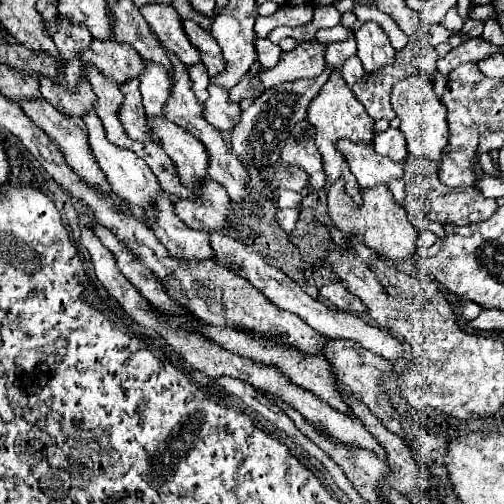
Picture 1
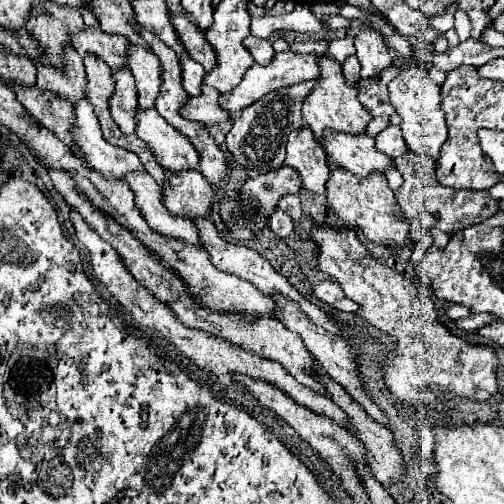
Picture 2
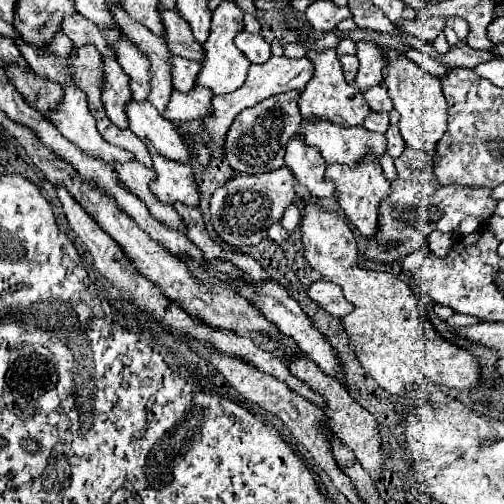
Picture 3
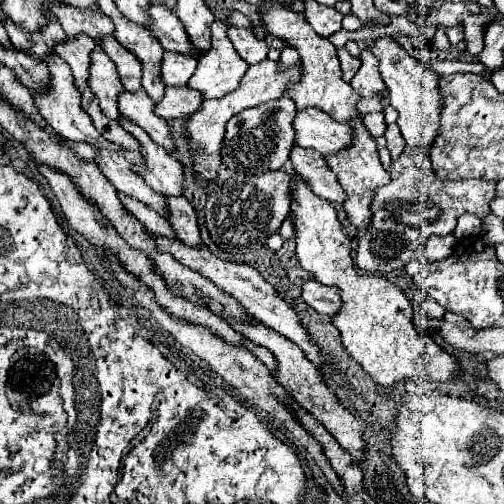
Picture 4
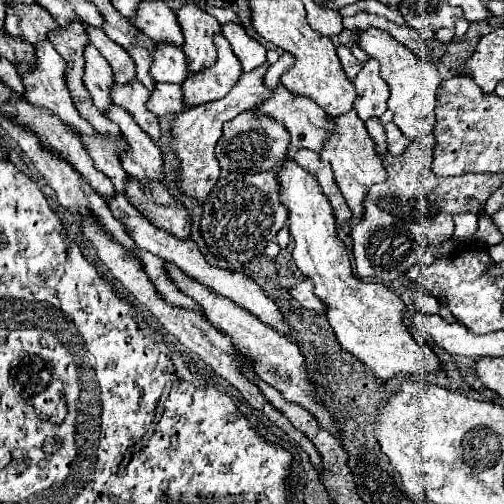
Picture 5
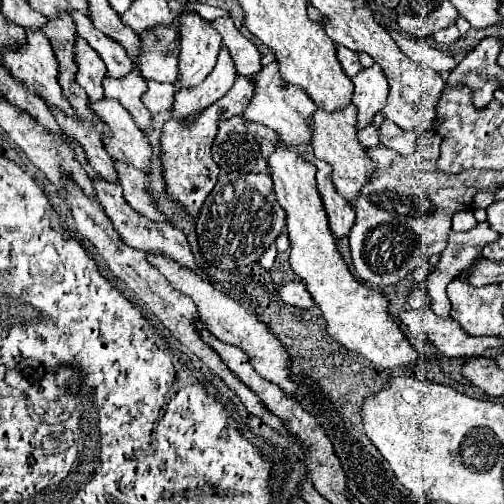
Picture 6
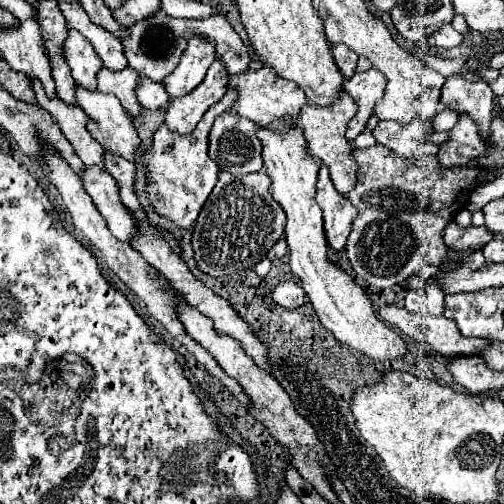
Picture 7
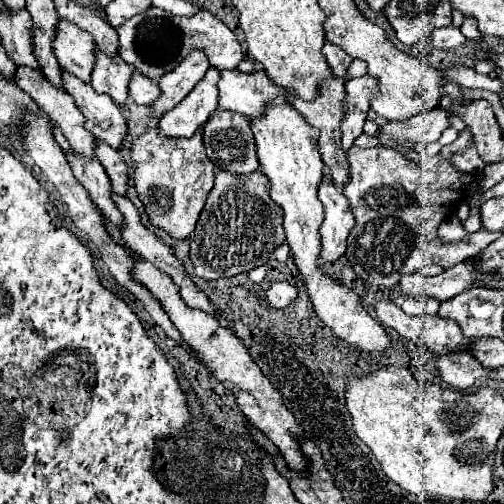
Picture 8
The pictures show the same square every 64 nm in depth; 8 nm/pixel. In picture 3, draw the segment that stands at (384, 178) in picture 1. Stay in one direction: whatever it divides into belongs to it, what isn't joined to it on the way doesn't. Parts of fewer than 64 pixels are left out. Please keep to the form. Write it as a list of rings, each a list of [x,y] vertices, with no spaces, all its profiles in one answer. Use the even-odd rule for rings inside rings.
[[[306,118],[306,120],[302,120],[302,126],[300,126],[298,136],[304,140],[304,144],[316,146],[320,150],[320,154],[326,158],[328,164],[340,162],[340,164],[354,166],[366,154],[382,156],[382,140],[384,140],[384,134],[372,134],[372,132],[364,130],[362,126],[360,128],[340,128],[340,126],[336,126],[336,124],[328,122],[328,120],[312,120],[312,118]]]

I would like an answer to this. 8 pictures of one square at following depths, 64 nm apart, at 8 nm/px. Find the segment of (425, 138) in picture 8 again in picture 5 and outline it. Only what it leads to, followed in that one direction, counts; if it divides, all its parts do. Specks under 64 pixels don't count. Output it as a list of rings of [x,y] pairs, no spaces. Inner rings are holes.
[[[394,122],[384,124],[384,132],[386,132],[386,144],[388,144],[388,150],[390,150],[392,154],[402,154],[402,152],[408,148],[410,140],[396,128]]]

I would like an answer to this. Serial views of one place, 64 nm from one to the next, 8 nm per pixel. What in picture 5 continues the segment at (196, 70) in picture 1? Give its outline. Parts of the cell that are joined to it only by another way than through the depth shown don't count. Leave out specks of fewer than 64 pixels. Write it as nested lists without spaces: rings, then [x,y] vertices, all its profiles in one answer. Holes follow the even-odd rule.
[[[156,44],[150,76],[154,82],[182,84],[188,78],[182,48],[178,48],[176,44]]]

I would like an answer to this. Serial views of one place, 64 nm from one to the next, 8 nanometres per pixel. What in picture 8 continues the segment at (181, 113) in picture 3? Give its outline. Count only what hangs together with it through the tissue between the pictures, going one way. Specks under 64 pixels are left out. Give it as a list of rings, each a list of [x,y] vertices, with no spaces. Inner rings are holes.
[[[134,70],[132,80],[128,84],[128,96],[136,104],[152,104],[152,100],[156,100],[156,96],[160,96],[160,90],[158,90],[156,82],[148,80],[146,76],[140,76],[140,72]]]

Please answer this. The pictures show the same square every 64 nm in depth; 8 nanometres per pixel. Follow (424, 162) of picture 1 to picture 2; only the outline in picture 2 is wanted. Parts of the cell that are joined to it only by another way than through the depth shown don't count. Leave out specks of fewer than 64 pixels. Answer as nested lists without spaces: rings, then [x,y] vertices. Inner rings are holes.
[[[406,152],[404,156],[396,158],[396,168],[400,170],[404,182],[400,190],[394,194],[400,212],[410,222],[412,238],[418,236],[418,230],[426,232],[430,228],[440,228],[444,232],[458,232],[462,230],[462,218],[466,226],[480,224],[482,220],[494,216],[498,212],[498,202],[488,196],[488,192],[474,192],[474,190],[456,190],[440,186],[435,175],[435,160],[429,156],[420,156],[416,152]]]

